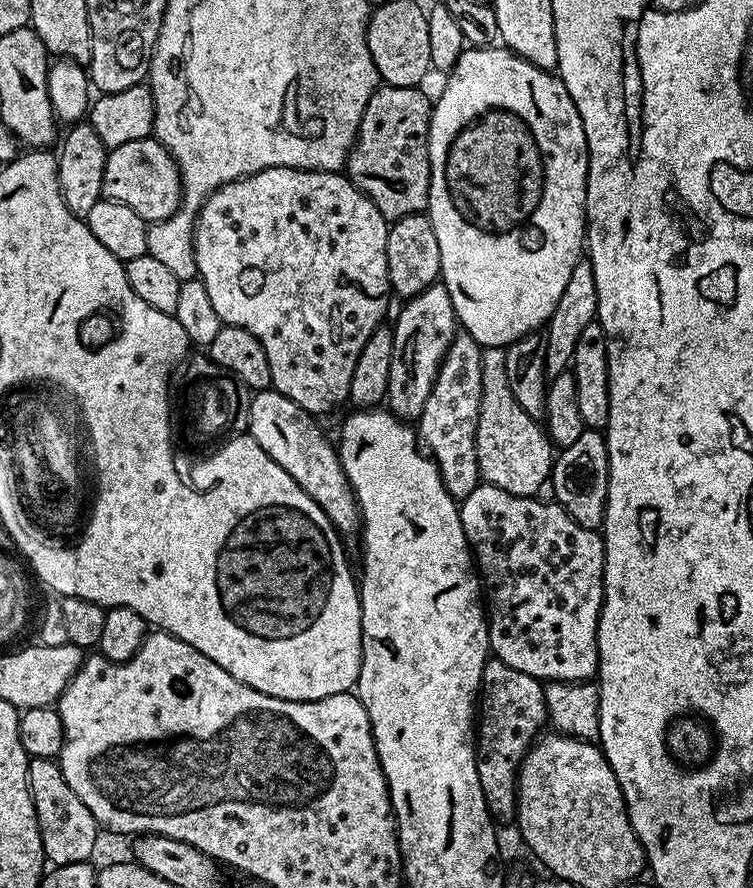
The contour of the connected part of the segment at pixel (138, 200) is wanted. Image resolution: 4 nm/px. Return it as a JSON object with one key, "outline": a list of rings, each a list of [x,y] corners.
{"outline":[[[155,138],[126,142],[126,146],[111,149],[106,158],[102,186],[103,195],[107,199],[122,202],[122,206],[130,206],[130,210],[134,210],[134,214],[138,214],[145,222],[168,220],[182,206],[180,168],[173,156]]]}

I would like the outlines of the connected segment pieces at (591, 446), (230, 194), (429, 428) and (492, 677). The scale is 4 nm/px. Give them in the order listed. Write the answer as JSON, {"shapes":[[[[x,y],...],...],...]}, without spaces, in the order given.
{"shapes":[[[[585,430],[571,446],[559,449],[552,461],[551,488],[555,503],[562,505],[574,522],[593,530],[603,525],[608,497],[608,441],[603,431]]],[[[267,168],[252,176],[223,184],[205,196],[204,203],[199,205],[196,213],[196,225],[192,227],[196,274],[205,284],[207,297],[210,298],[215,313],[224,326],[250,330],[250,334],[254,334],[254,338],[262,342],[262,350],[266,350],[266,358],[270,362],[272,387],[286,394],[290,402],[298,402],[302,410],[311,412],[317,418],[348,400],[350,378],[354,374],[358,354],[362,354],[366,338],[370,338],[370,334],[374,334],[374,330],[385,323],[384,315],[388,312],[388,296],[390,297],[386,258],[389,225],[378,206],[374,206],[374,202],[370,202],[366,194],[358,191],[347,175],[340,172],[310,172],[303,168]]],[[[457,334],[446,350],[426,406],[418,417],[419,443],[435,460],[446,490],[457,502],[466,499],[470,490],[482,483],[476,453],[476,426],[482,398],[481,355],[482,346],[473,336]]],[[[489,658],[480,679],[475,730],[478,782],[493,821],[515,821],[521,764],[548,723],[544,684],[530,674],[522,674],[522,670],[514,670],[514,666],[506,666],[506,662]]]]}

